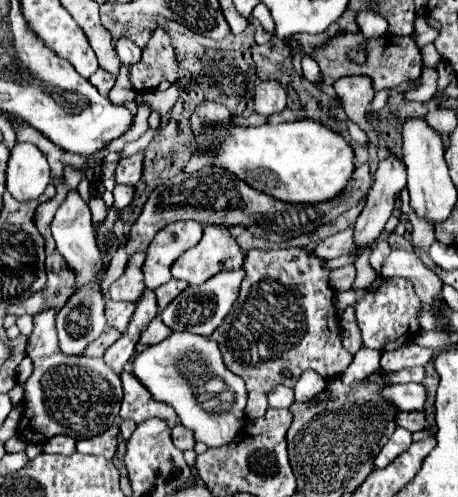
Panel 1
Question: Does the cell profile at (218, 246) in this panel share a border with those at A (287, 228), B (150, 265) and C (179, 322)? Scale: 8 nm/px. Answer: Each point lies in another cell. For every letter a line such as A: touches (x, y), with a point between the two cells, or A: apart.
A: touches (217, 225)
B: touches (184, 252)
C: touches (215, 274)

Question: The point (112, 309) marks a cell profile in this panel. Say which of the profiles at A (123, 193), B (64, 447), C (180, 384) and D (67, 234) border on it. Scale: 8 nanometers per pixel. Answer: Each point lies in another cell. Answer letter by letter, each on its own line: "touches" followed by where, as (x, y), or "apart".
A: apart
B: apart
C: apart
D: touches (104, 314)

